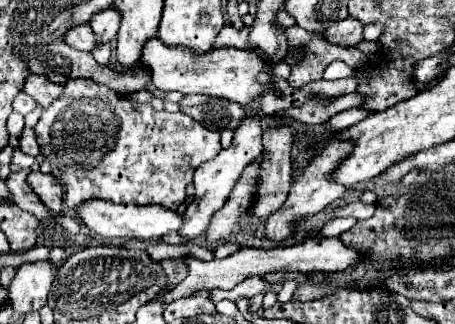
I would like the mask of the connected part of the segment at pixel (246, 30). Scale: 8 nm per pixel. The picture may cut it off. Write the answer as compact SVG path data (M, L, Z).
M224 24L224 28L218 32L216 40L212 42L212 48L222 48L222 46L234 46L234 48L244 48L248 50L248 36L250 36L250 26L236 28L232 24Z

